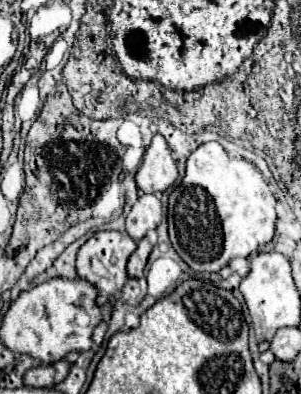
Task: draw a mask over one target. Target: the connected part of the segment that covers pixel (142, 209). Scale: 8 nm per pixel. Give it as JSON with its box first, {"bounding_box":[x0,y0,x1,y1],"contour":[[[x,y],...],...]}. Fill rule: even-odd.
{"bounding_box":[126,195,162,241],"contour":[[[140,195],[126,217],[126,233],[134,241],[140,241],[150,229],[158,227],[160,213],[162,213],[162,205],[156,195]]]}

